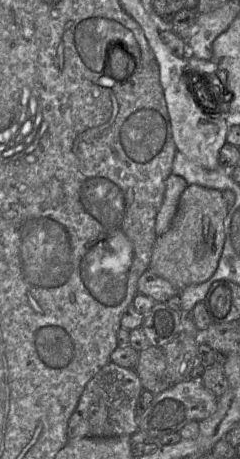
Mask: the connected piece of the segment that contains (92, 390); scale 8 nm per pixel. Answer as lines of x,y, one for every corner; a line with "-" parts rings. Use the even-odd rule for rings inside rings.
112,361
106,364
88,382
69,419
69,440
133,435
138,430
136,407
143,390
135,369
123,368

